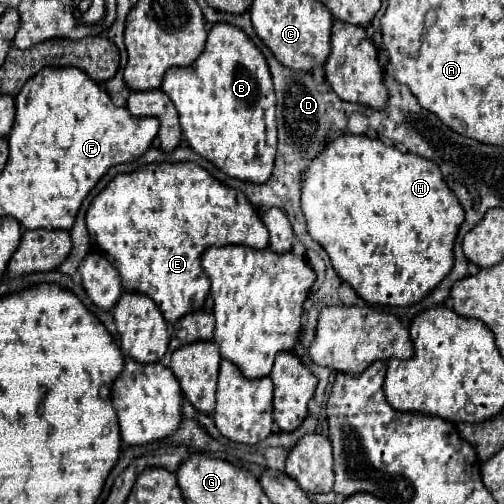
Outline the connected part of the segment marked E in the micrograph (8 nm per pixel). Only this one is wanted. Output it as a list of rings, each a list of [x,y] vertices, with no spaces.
[[[189,161],[147,165],[143,171],[117,175],[89,205],[85,223],[93,243],[119,271],[123,289],[147,293],[171,323],[199,311],[209,293],[201,269],[203,249],[215,241],[255,249],[269,243],[269,231],[247,197]]]

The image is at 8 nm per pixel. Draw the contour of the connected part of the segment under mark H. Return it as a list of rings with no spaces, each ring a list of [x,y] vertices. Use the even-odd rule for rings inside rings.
[[[339,135],[333,141],[329,141],[329,145],[303,171],[301,209],[303,209],[305,221],[307,221],[309,235],[327,251],[331,263],[333,263],[333,269],[337,271],[341,281],[347,281],[357,291],[357,295],[361,299],[365,299],[367,303],[413,305],[413,303],[421,301],[431,289],[435,289],[453,267],[453,243],[455,243],[455,235],[463,223],[463,207],[459,205],[457,197],[447,187],[447,183],[443,181],[443,175],[433,161],[423,159],[423,157],[413,155],[413,153],[403,153],[395,145],[387,145],[381,139],[373,139],[369,135]]]

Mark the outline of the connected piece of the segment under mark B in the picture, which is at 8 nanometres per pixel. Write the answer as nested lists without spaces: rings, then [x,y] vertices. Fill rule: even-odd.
[[[215,23],[207,35],[207,45],[199,59],[189,67],[171,67],[163,77],[161,91],[165,91],[177,107],[183,135],[195,153],[241,181],[265,183],[269,179],[277,145],[275,93],[267,61],[243,29],[227,23]]]

